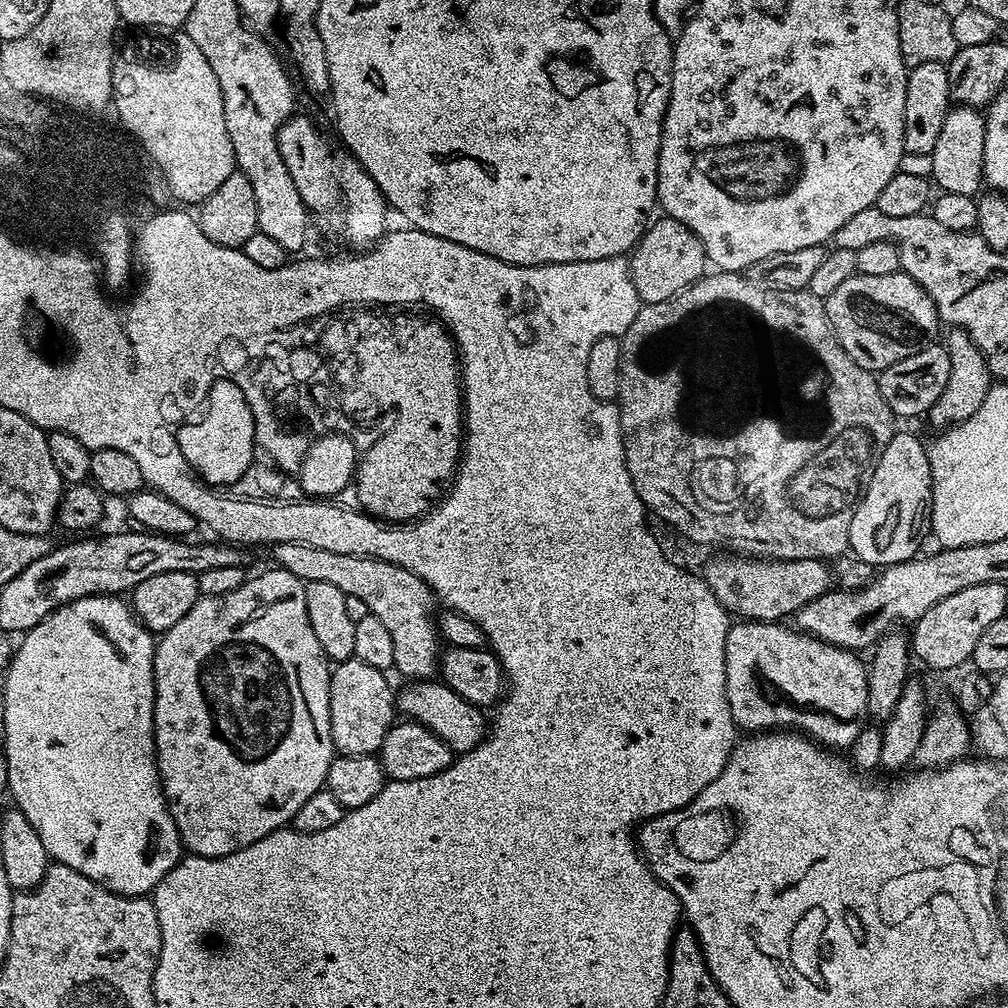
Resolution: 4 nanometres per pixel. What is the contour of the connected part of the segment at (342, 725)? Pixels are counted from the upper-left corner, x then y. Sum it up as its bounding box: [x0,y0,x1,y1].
[328,659,398,756]

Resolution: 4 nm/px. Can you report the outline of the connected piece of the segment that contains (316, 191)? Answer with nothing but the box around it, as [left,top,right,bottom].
[276,114,388,250]

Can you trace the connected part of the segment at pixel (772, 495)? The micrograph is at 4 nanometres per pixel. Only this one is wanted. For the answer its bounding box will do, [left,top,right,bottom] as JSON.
[618,270,898,562]

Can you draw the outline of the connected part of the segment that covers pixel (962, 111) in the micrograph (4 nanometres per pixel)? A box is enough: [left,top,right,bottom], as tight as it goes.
[930,107,986,197]

